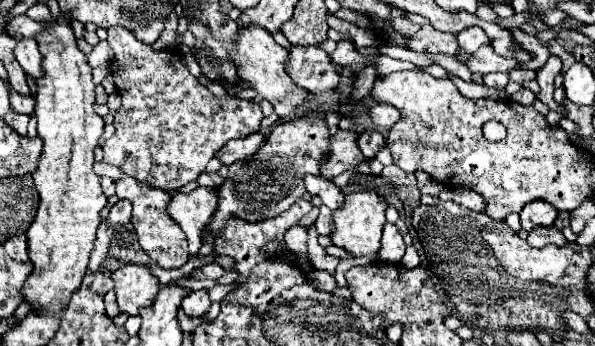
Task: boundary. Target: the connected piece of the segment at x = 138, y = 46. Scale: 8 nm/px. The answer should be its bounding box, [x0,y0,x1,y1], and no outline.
[104,27,262,191]

